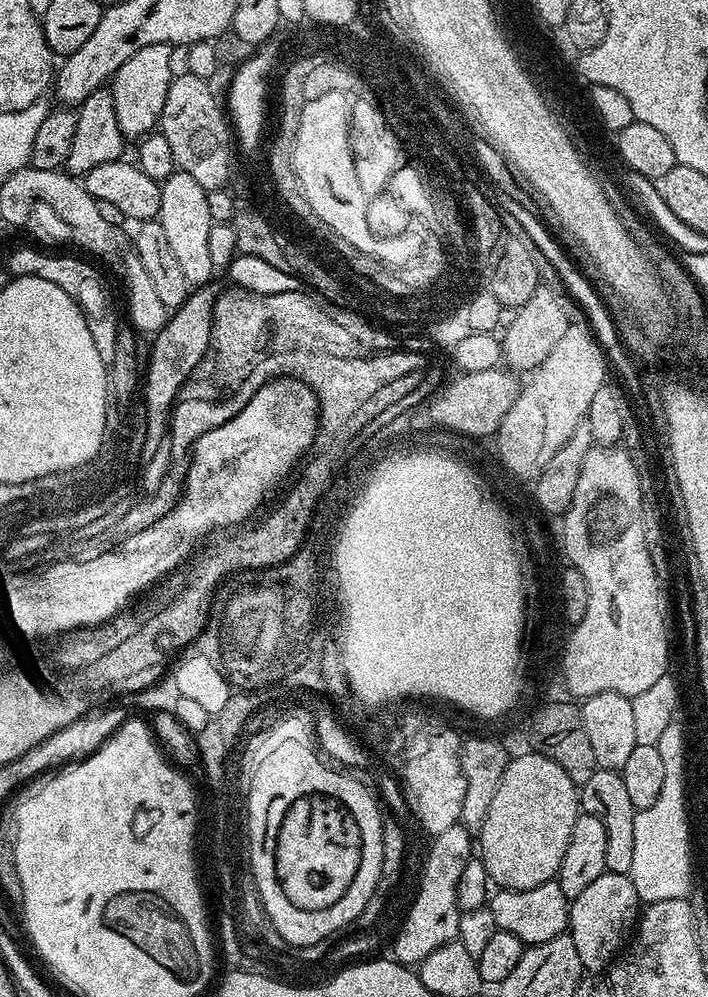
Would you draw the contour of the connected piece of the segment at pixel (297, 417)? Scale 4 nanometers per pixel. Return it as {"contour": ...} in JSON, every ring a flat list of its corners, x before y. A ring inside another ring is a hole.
{"contour":[[279,376,259,388,234,418,202,433,191,448,183,504,176,512,154,522,156,528,152,528,152,532,160,532,156,540,144,536,144,540,136,544,136,552,144,552,144,556,136,556,136,560,144,564,144,568,136,568,136,584,144,584,144,580,156,584,161,576,174,571,187,554,188,544,198,543,200,536,219,528,232,530,251,521,264,499,284,479,287,481,297,465,311,453,318,429,320,403,316,392,305,380]]}

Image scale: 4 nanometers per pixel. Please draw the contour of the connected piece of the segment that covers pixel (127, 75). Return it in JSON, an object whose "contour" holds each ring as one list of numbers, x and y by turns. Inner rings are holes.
{"contour":[[171,44,142,46,116,72,110,81,110,91,114,98,114,114,118,114,118,126,125,138,143,138,159,125,160,115,166,103,168,87,174,79,172,72]]}

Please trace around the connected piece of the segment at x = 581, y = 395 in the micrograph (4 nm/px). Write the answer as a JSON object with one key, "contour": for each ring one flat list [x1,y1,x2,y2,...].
{"contour":[[569,323,558,346,550,350,550,358,542,361,539,368,527,377,528,384,526,380,516,395,514,406,510,406,496,431,500,436,504,460,518,473,539,476,566,438,570,438,576,427,585,423,594,393,606,383,604,352,592,339,592,330,587,323,579,323]]}

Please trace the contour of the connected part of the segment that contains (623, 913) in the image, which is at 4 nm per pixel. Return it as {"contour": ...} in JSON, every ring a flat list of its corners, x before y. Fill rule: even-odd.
{"contour":[[607,870,571,901,568,926,585,970,592,974,603,973,621,955,630,933,637,927,641,911,642,901,638,898,638,890,634,890,631,875,623,876]]}

